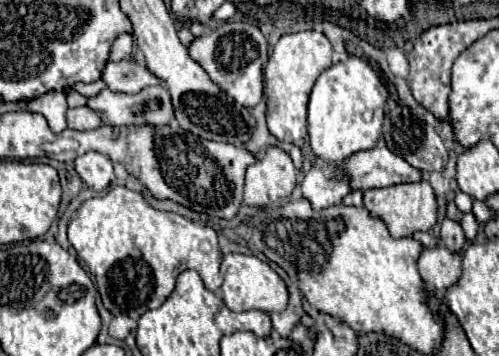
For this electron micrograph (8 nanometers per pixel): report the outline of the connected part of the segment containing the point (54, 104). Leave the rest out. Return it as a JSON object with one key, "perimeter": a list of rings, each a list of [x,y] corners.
{"perimeter":[[[44,93],[28,103],[28,111],[42,113],[54,133],[66,129],[66,103],[62,103],[62,93]]]}

